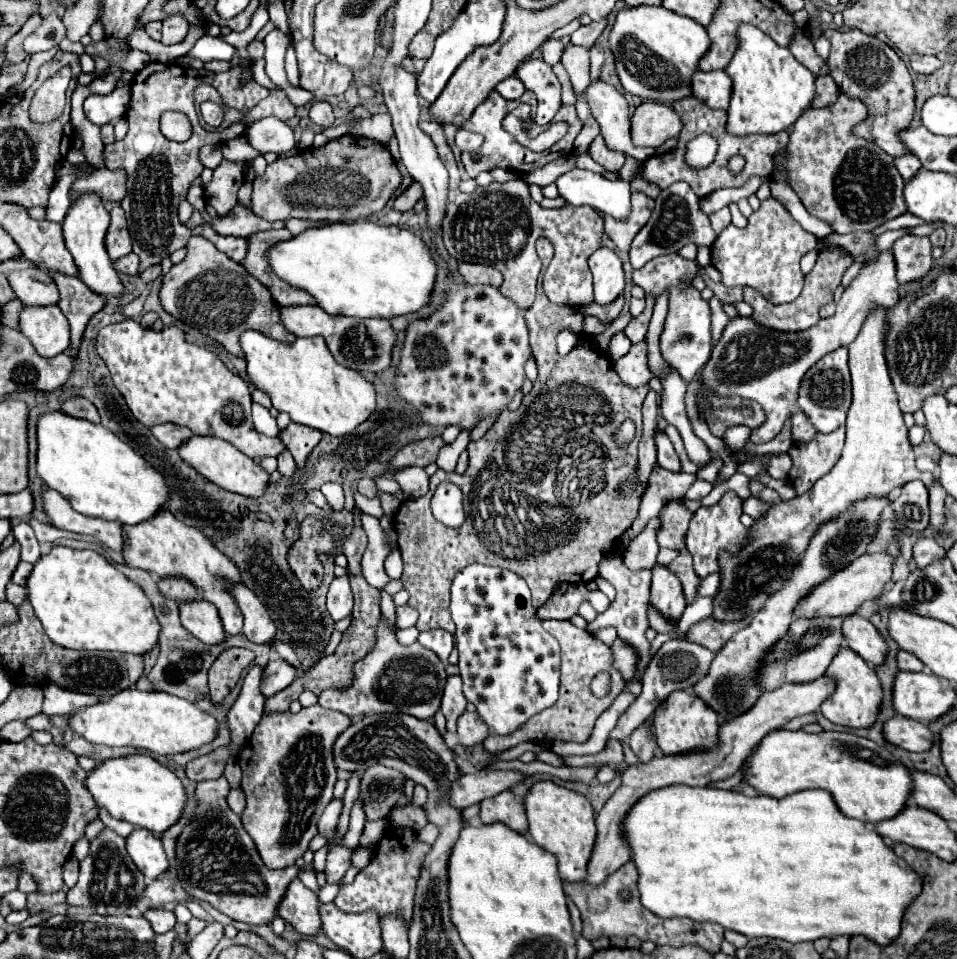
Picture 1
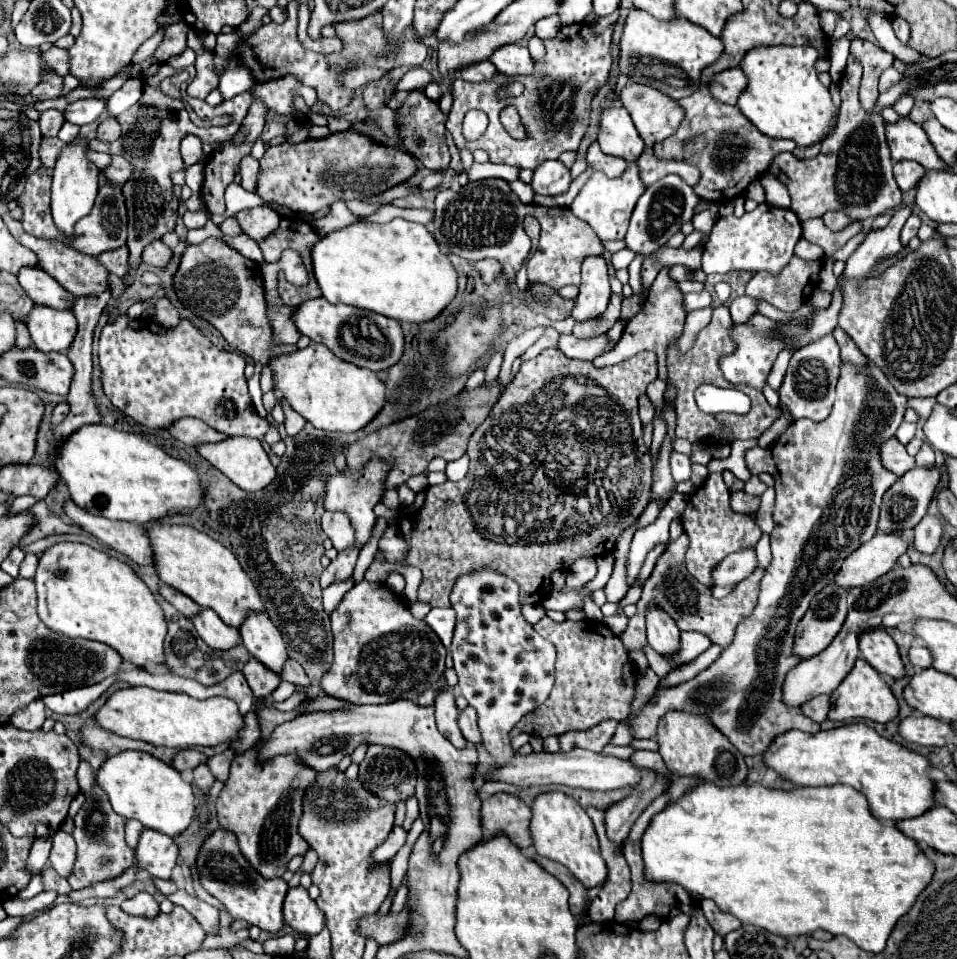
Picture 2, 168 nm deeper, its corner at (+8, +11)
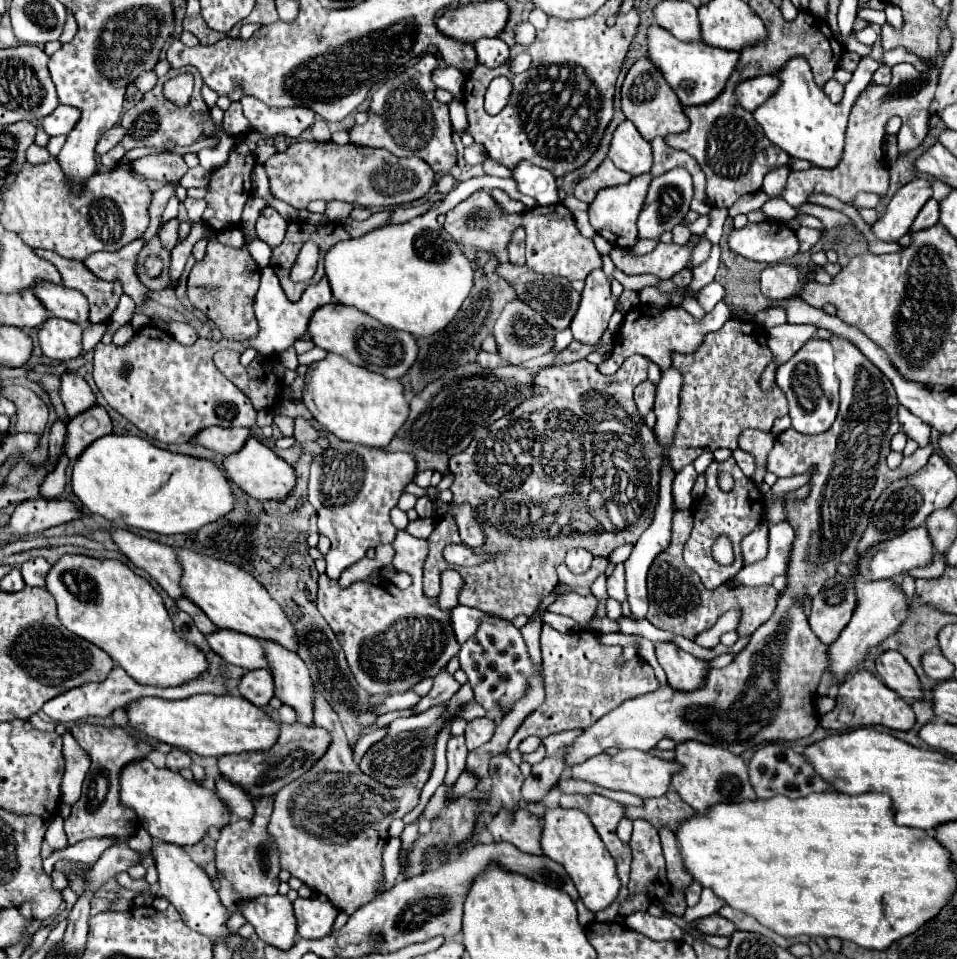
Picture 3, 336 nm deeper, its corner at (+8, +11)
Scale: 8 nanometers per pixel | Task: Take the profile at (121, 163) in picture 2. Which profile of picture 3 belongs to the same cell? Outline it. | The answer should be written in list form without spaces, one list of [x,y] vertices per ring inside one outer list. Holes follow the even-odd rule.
[[[162,153],[162,155],[146,155],[132,161],[132,171],[138,175],[155,192],[162,183],[180,181],[188,165],[184,163],[182,155],[176,153]]]

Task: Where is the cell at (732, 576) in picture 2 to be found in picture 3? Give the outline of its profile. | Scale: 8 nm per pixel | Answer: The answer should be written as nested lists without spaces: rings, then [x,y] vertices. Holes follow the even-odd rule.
[[[760,523],[750,535],[746,535],[742,539],[740,549],[742,549],[744,565],[762,561],[768,553],[768,523]]]

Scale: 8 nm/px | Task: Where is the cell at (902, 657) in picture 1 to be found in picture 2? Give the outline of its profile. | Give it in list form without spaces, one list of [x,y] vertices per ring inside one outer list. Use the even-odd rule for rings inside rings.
[[[916,637],[910,647],[910,661],[918,669],[928,669],[932,667],[932,653],[927,648],[926,643],[919,637]]]

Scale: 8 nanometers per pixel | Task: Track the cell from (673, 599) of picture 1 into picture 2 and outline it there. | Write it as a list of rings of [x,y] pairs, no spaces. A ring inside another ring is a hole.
[[[650,607],[646,613],[648,643],[660,655],[674,655],[680,649],[680,629],[674,621],[656,607]]]

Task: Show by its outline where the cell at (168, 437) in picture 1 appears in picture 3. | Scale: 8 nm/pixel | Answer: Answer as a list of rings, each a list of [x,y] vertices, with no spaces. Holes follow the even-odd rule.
[[[208,427],[196,433],[194,441],[202,447],[208,447],[216,453],[228,455],[234,453],[236,449],[240,449],[240,445],[244,445],[244,441],[250,437],[248,429],[224,429],[224,427]]]

